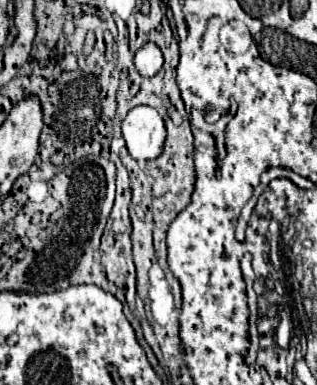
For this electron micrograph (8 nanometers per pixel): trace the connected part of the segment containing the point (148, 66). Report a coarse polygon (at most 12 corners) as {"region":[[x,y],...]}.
{"region":[[152,41],[134,55],[138,73],[158,73],[162,51]]}

